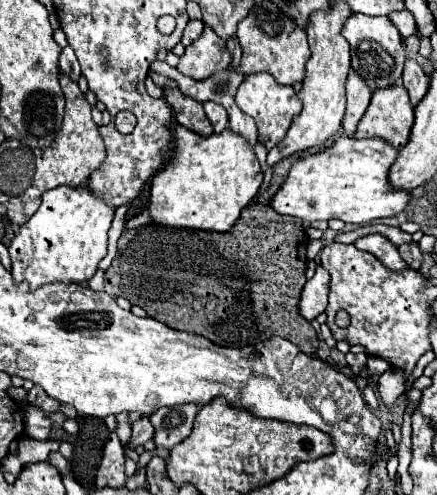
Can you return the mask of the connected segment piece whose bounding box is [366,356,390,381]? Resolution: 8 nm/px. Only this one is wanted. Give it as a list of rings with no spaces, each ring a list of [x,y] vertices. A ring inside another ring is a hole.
[[[367,357],[367,368],[368,368],[368,380],[372,375],[382,375],[386,370],[390,368],[390,365],[381,357]]]

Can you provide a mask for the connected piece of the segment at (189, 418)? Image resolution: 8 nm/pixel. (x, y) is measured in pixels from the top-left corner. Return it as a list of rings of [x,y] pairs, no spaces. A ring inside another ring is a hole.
[[[179,405],[179,407],[163,407],[155,411],[149,421],[155,427],[155,435],[179,435],[179,441],[191,433],[193,419],[199,407],[195,405]]]

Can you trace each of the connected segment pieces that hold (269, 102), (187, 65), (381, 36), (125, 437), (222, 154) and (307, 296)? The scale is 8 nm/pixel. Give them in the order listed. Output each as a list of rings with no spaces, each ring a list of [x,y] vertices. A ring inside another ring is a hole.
[[[255,73],[255,75],[245,77],[245,81],[239,85],[235,101],[245,115],[255,119],[257,129],[259,129],[259,143],[267,151],[273,149],[287,135],[295,115],[299,115],[299,111],[301,111],[301,105],[299,105],[295,91],[291,87],[283,87],[283,85],[275,83],[275,79],[265,73]]]
[[[205,27],[203,35],[185,49],[185,53],[179,57],[177,69],[197,81],[203,81],[211,77],[213,73],[225,71],[231,63],[231,55],[223,43],[209,27]]]
[[[353,13],[343,27],[343,37],[351,45],[351,65],[355,73],[363,77],[363,81],[367,83],[371,91],[393,87],[401,79],[403,65],[405,65],[405,47],[397,27],[387,17],[371,17],[363,13]]]
[[[119,413],[119,415],[117,415],[117,421],[119,421],[119,425],[117,425],[117,435],[119,435],[119,439],[121,439],[123,447],[125,447],[125,443],[129,441],[129,435],[131,435],[131,423],[127,421],[127,415],[125,415],[125,413]]]
[[[175,125],[173,131],[175,137],[173,137],[171,161],[151,181],[151,203],[149,203],[151,219],[159,225],[175,225],[175,227],[187,227],[197,231],[217,231],[217,233],[229,231],[239,219],[243,207],[247,207],[253,201],[263,181],[263,171],[253,149],[247,145],[245,139],[231,133],[231,129],[219,135],[213,133],[211,137],[201,137],[181,125]]]
[[[317,265],[313,279],[305,283],[303,293],[301,293],[299,311],[307,321],[313,321],[321,311],[325,311],[329,281],[331,281],[331,275],[327,275],[327,271],[321,265]]]

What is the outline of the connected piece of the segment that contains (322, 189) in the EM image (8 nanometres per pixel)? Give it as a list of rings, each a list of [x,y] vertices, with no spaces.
[[[341,135],[327,151],[301,159],[291,167],[287,181],[271,199],[271,207],[303,221],[341,219],[353,225],[399,215],[409,207],[413,191],[397,189],[389,181],[389,169],[397,155],[399,149],[381,137],[357,139]]]

